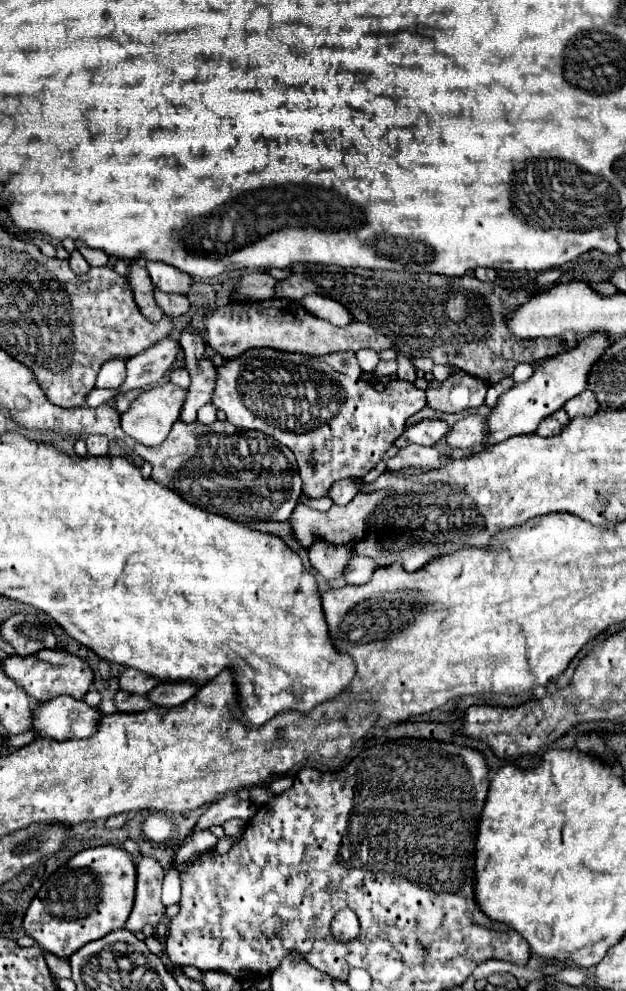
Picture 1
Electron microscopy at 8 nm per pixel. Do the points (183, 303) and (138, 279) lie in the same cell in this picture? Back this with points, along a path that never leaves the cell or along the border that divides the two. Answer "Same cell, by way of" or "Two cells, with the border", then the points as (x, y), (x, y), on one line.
Two cells, with the border (154, 287), (152, 295), (154, 296), (157, 306), (159, 306), (160, 311), (163, 311), (164, 315)

